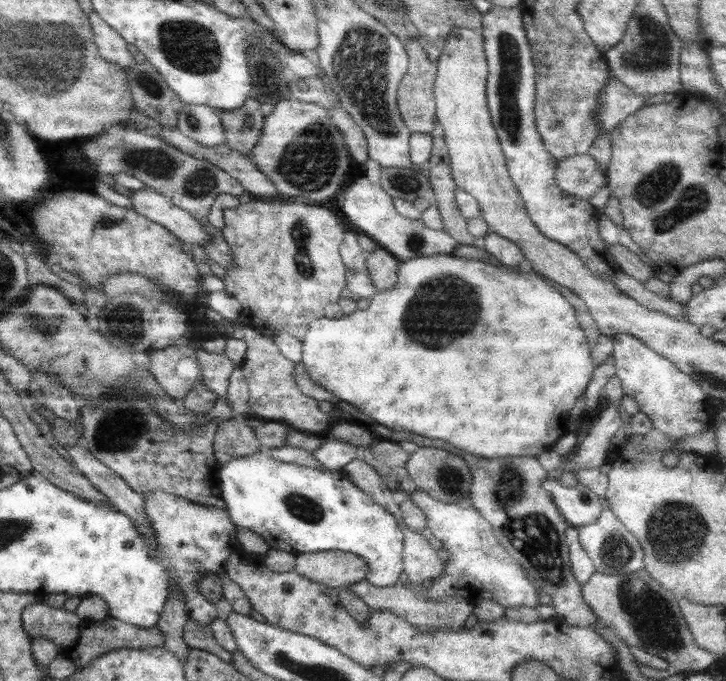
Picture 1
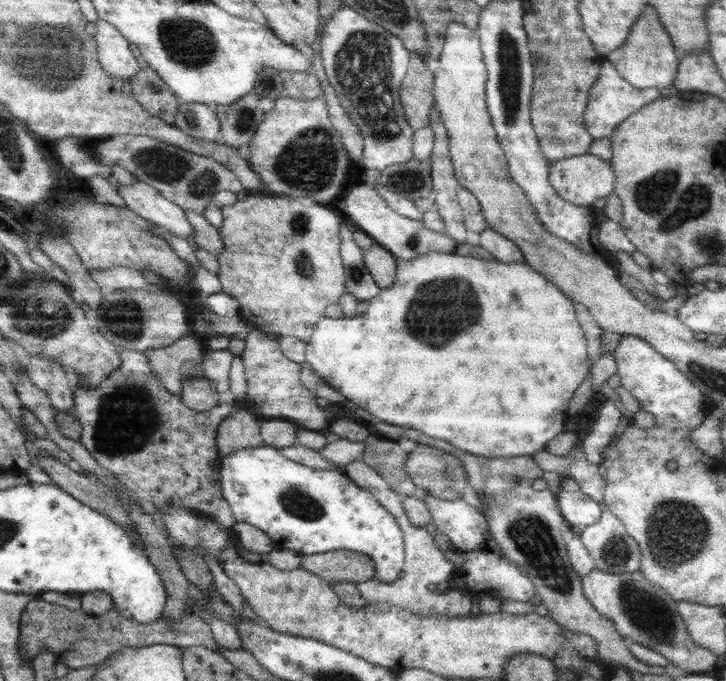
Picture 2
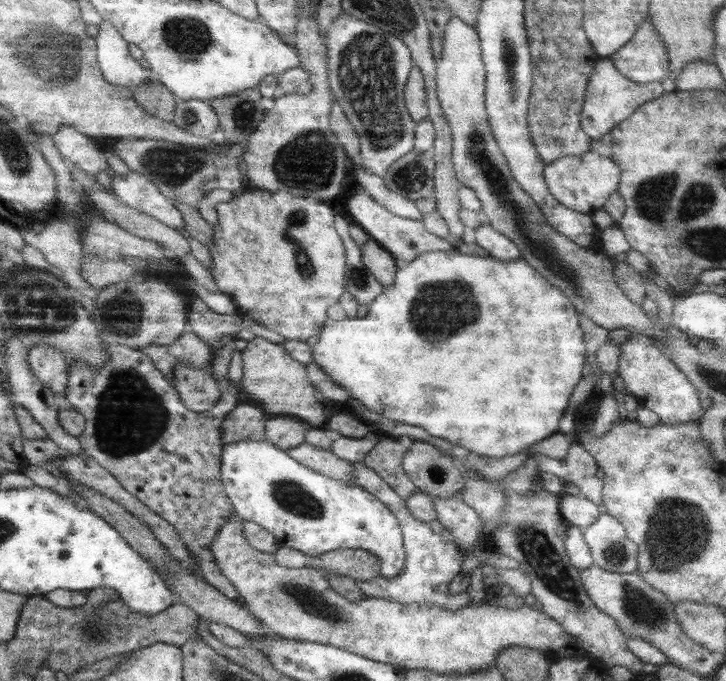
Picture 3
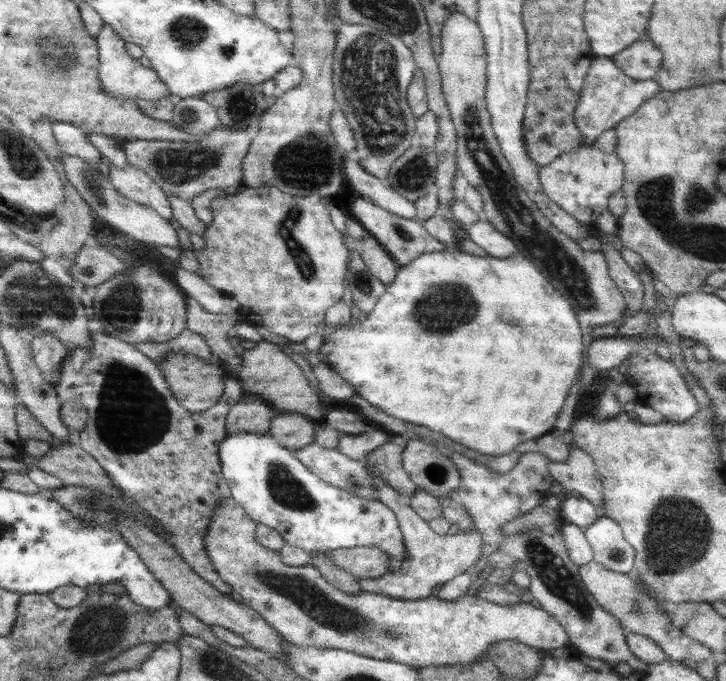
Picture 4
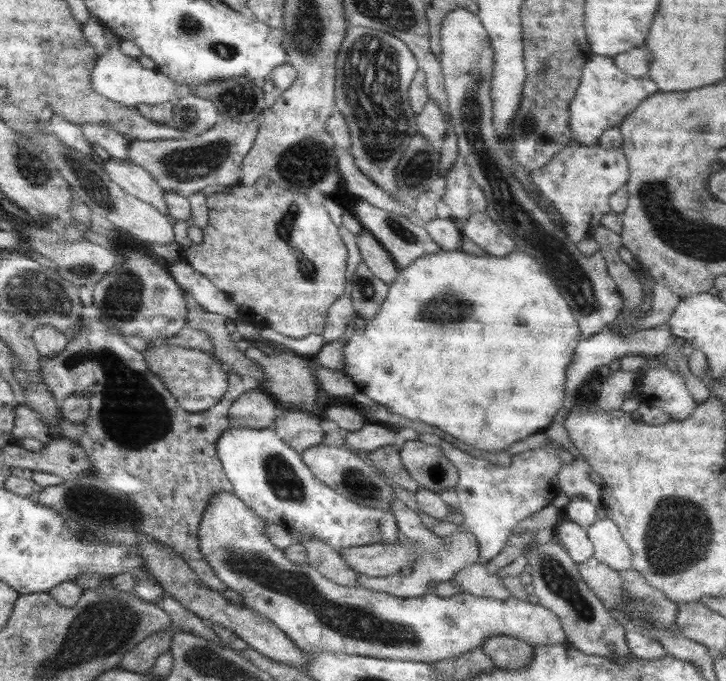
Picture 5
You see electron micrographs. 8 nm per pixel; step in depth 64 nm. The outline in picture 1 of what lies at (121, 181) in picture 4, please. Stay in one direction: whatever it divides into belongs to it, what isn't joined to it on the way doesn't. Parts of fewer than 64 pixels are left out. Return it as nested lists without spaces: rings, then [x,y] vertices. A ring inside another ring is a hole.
[[[144,186],[142,190],[133,190],[129,198],[136,213],[164,226],[184,243],[198,246],[211,243],[211,234],[198,220],[156,190]]]

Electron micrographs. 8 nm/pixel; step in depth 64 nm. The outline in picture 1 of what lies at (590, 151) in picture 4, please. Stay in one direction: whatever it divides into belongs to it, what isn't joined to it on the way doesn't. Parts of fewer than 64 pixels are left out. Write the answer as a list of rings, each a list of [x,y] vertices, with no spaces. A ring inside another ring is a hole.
[[[588,154],[567,157],[556,166],[556,185],[565,194],[589,200],[591,194],[607,184],[602,172],[606,171],[600,170],[598,162]]]

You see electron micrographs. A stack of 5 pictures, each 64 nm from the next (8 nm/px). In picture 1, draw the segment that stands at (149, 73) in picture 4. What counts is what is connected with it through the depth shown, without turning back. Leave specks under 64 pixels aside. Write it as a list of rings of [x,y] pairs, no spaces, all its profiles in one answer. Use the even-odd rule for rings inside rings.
[[[96,11],[90,13],[89,21],[95,34],[97,49],[104,60],[117,64],[123,70],[135,64],[134,56],[128,51],[128,43]]]

